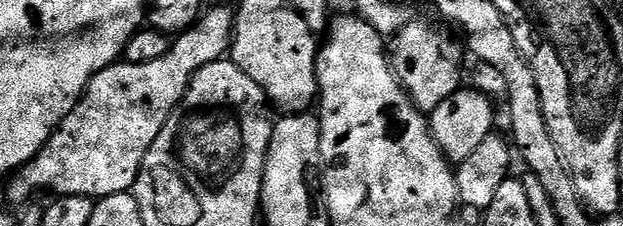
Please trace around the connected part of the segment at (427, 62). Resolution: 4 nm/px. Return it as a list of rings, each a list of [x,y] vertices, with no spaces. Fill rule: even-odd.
[[[415,18],[402,30],[396,32],[389,44],[391,70],[399,79],[399,85],[407,91],[407,97],[424,114],[437,110],[437,106],[441,106],[445,98],[458,92],[461,87],[459,67],[463,64],[465,52],[460,41],[458,39],[455,41],[446,32],[448,29],[443,28],[430,28],[425,21]]]

